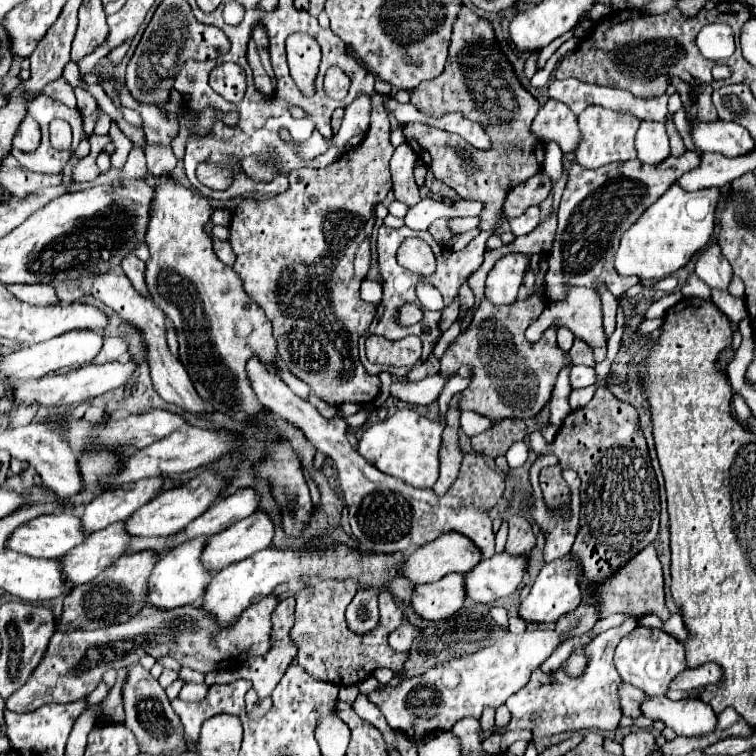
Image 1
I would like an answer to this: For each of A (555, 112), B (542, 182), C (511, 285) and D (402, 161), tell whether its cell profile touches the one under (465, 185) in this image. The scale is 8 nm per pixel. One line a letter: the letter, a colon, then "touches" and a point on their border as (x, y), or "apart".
A: touches (531, 125)
B: touches (516, 187)
C: apart
D: touches (412, 148)

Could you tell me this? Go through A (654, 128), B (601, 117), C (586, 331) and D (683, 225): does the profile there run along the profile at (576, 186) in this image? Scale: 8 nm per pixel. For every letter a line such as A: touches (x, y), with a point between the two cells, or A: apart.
A: touches (652, 164)
B: touches (604, 164)
C: touches (567, 289)
D: touches (625, 231)

